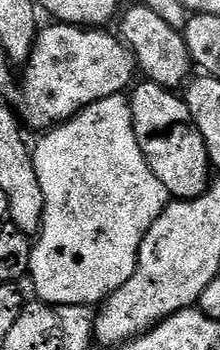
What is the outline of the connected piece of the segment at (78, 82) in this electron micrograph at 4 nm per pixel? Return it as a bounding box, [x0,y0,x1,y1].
[16,21,136,132]

